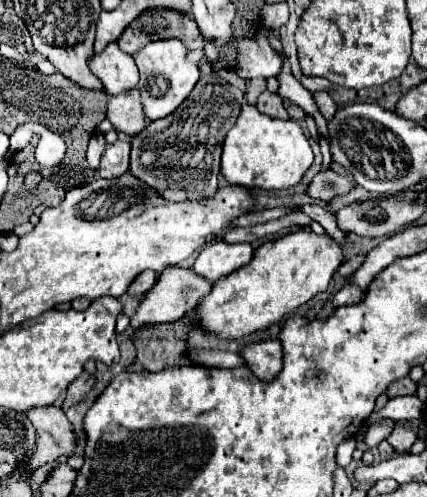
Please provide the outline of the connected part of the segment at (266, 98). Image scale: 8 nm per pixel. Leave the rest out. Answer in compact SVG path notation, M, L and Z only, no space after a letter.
M264 91L260 97L258 97L258 103L256 107L270 115L270 117L276 117L276 119L288 119L288 113L282 105L282 97L278 93L272 93L272 91Z

